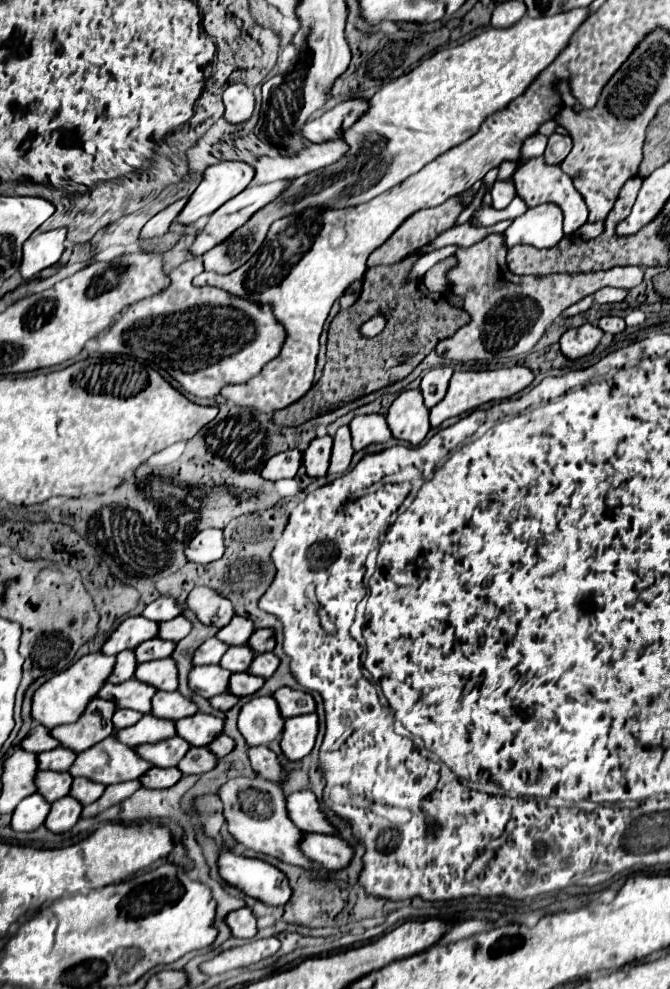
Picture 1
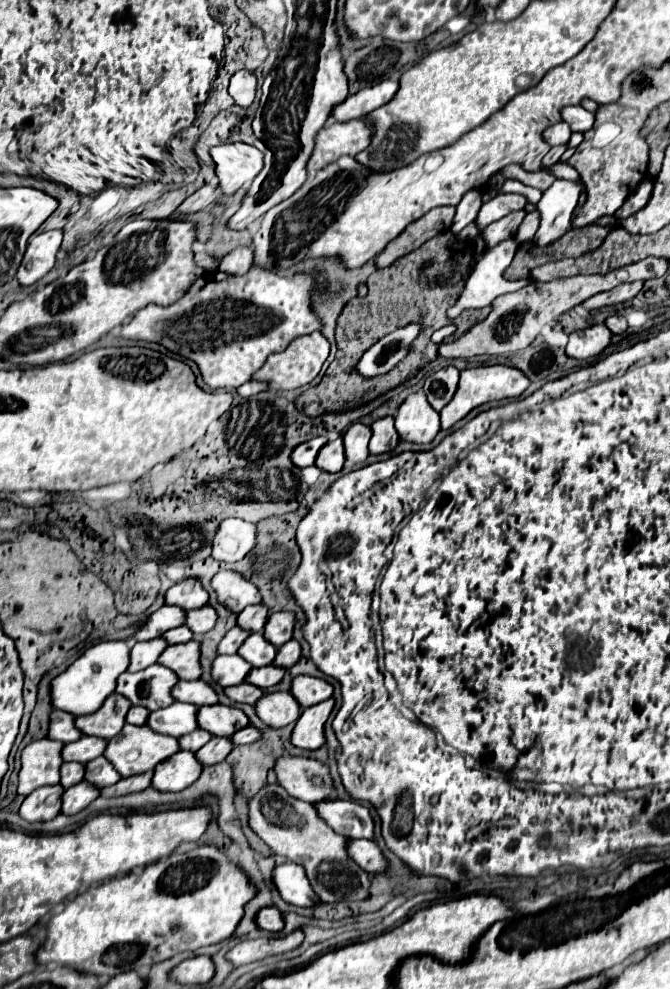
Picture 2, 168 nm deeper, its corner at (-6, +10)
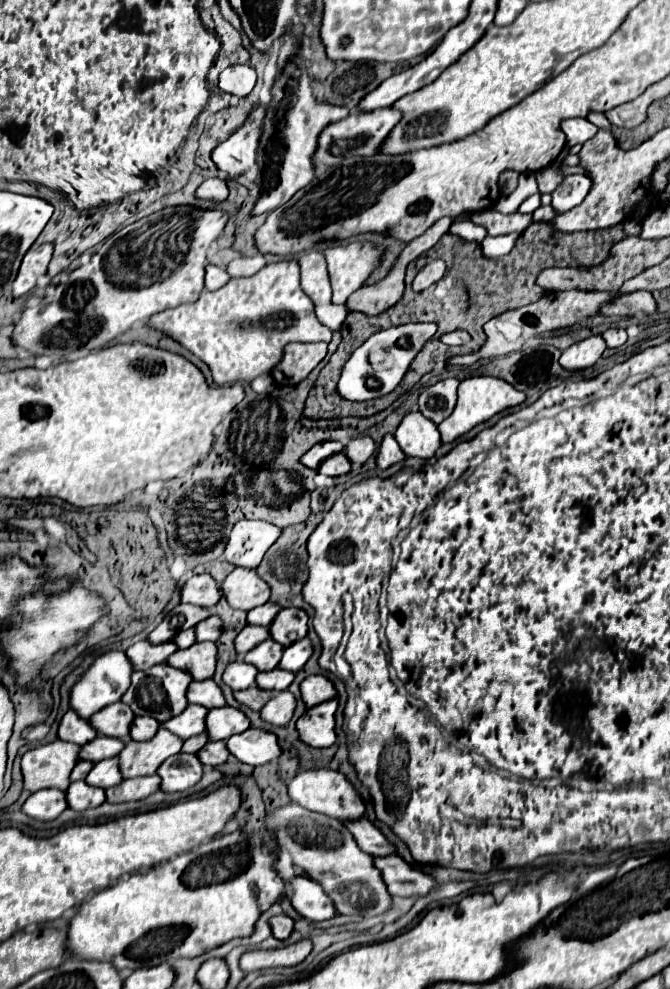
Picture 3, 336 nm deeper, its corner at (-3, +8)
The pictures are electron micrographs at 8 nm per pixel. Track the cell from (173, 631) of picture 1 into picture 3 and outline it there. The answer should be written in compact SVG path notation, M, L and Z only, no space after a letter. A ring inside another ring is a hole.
M209 616L209 620L203 620L201 624L195 626L195 632L197 632L199 642L203 642L203 640L217 642L223 632L223 620L219 616Z

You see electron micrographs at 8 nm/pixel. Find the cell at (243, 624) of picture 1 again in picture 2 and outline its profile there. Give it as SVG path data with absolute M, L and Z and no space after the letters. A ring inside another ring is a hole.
M264 604L248 606L244 608L244 612L238 614L238 626L248 632L260 632L266 624L266 618L268 618L268 608Z

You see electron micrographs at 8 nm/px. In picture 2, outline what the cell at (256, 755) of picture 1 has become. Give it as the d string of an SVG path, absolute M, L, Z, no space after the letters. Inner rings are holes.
M280 756L274 764L274 772L288 794L304 802L312 804L330 798L332 778L328 774L328 766L318 760L302 756Z

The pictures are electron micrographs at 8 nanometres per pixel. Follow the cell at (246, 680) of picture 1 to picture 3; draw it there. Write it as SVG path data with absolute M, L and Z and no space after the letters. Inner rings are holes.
M275 668L275 670L269 670L269 672L259 672L257 674L257 686L263 688L263 690L277 690L277 692L281 692L281 690L289 688L293 678L295 678L293 672Z

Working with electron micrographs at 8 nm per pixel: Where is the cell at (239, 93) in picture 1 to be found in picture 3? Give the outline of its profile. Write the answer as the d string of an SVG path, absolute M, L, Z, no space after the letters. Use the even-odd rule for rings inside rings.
M235 64L219 74L219 88L233 96L247 96L255 86L255 70L249 64Z

